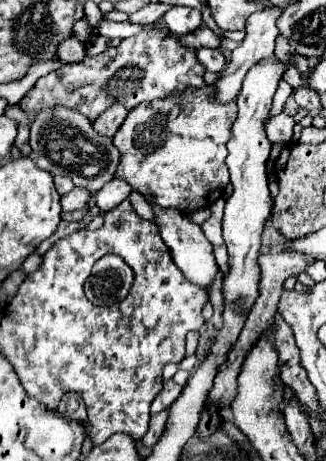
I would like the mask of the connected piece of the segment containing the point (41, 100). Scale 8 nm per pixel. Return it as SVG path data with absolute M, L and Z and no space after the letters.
M161 24L143 26L143 32L123 39L117 48L86 57L75 64L63 64L59 70L37 80L33 90L19 102L27 114L37 114L41 108L63 104L83 112L89 120L95 120L111 104L123 104L133 110L141 102L165 98L171 92L183 92L187 88L201 88L205 68L199 64L195 50L181 44L181 40Z

